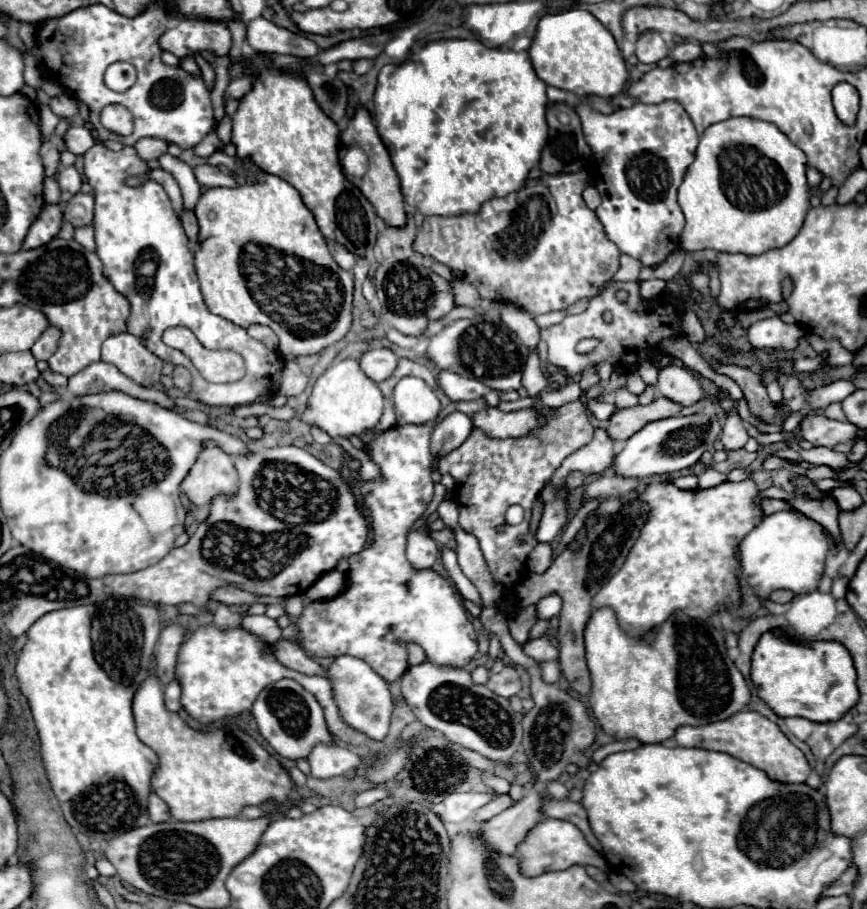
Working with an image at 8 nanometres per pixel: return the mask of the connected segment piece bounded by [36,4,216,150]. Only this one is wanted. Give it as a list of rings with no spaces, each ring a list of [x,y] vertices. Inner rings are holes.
[[[96,4],[88,8],[78,8],[62,18],[46,20],[38,28],[36,46],[40,46],[44,66],[70,94],[88,104],[90,122],[98,130],[98,138],[102,142],[118,140],[124,146],[134,146],[134,142],[148,136],[178,144],[182,150],[186,150],[200,144],[202,138],[210,130],[214,130],[214,108],[210,102],[210,88],[204,84],[204,78],[160,62],[162,50],[158,48],[158,38],[168,20],[170,14],[166,12],[166,4],[152,4],[136,18],[120,16],[106,6]],[[116,60],[132,62],[138,68],[136,84],[122,94],[112,92],[104,84],[104,70]],[[112,102],[118,102],[132,112],[132,136],[116,136],[100,124],[100,110]]]

